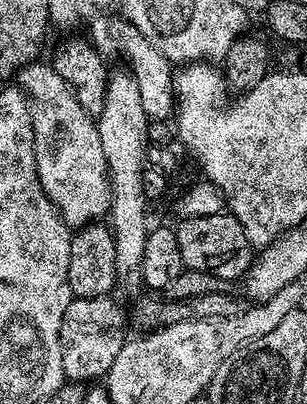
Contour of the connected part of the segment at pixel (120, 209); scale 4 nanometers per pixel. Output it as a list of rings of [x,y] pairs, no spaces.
[[[114,71],[109,77],[107,98],[103,98],[103,110],[96,117],[99,142],[103,142],[103,156],[107,158],[109,181],[113,201],[109,207],[108,223],[115,242],[115,270],[118,285],[136,293],[142,287],[141,267],[143,246],[151,231],[149,216],[145,213],[147,201],[143,194],[143,170],[147,167],[146,148],[149,142],[149,115],[143,110],[143,98],[139,98],[139,86],[128,71]]]

